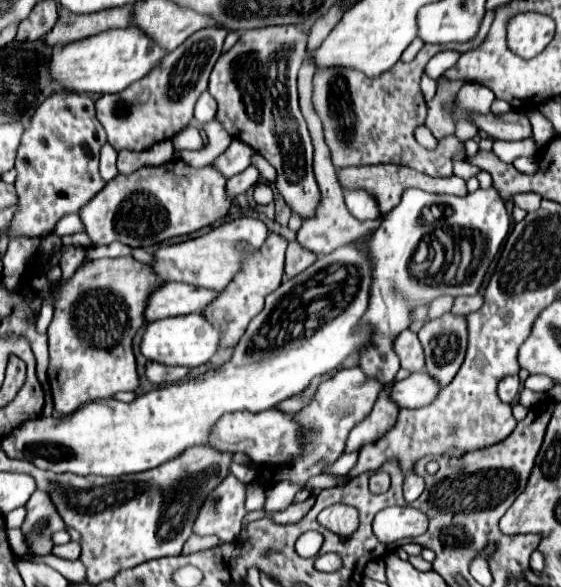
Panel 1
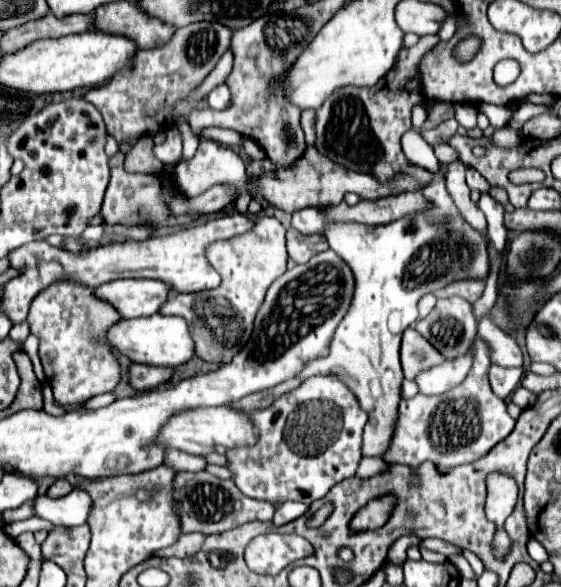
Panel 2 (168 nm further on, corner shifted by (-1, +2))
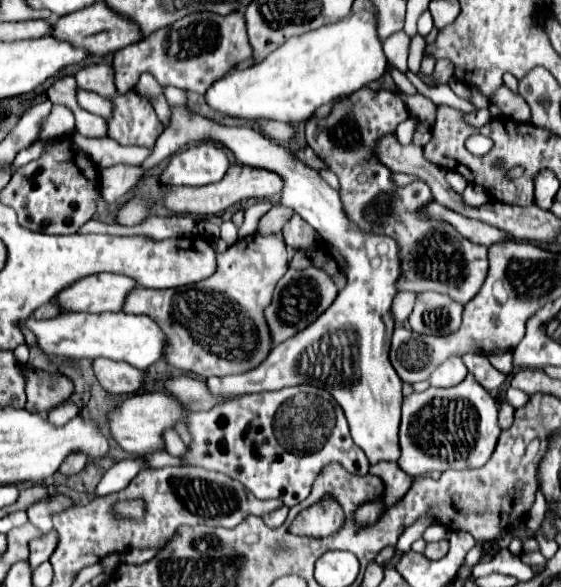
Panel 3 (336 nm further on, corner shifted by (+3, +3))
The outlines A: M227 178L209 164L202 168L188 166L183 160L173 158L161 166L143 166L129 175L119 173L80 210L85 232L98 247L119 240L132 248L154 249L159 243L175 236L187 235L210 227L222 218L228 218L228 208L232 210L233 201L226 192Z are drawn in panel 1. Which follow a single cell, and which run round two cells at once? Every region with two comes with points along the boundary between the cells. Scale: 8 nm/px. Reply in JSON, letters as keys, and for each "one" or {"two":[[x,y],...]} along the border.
{"A":"one"}

